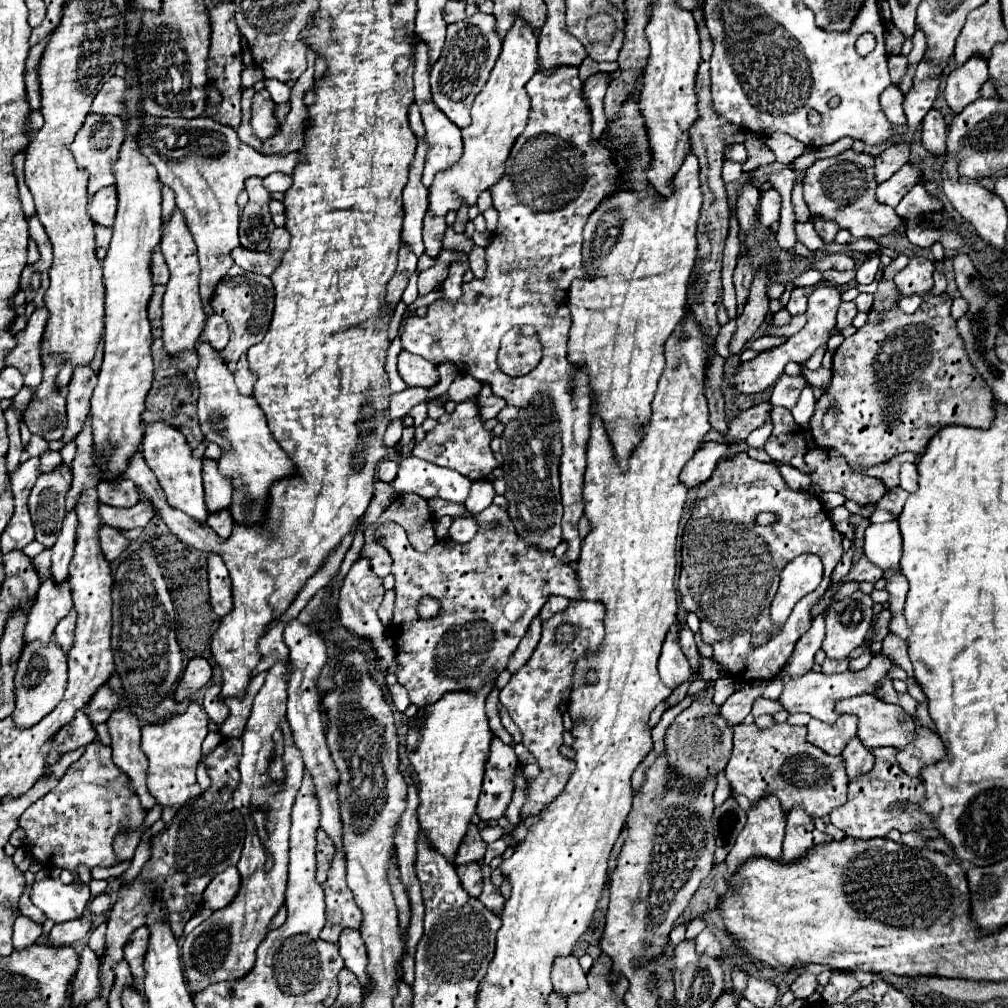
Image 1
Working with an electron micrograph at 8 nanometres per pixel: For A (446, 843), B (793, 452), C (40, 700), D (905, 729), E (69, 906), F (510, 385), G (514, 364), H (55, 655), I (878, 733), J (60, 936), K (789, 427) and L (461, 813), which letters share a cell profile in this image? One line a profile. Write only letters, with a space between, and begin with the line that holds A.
A L
B K
C H
D I
E
F
G
J

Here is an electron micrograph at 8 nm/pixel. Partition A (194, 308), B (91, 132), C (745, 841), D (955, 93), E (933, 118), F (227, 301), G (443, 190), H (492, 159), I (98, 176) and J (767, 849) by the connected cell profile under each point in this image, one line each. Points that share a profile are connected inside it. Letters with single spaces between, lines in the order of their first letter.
A
B I
C J
D
E
F
G H

